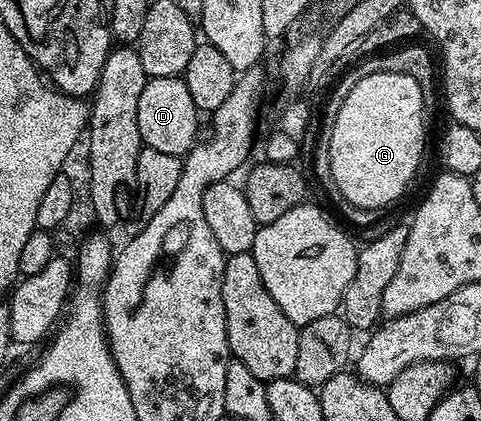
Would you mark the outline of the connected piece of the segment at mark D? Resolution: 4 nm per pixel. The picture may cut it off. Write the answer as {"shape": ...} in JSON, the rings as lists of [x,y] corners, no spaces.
{"shape":[[[184,76],[151,77],[146,80],[143,95],[139,95],[139,135],[144,148],[184,158],[199,141],[197,117],[199,110],[191,99],[191,91],[187,91]]]}

